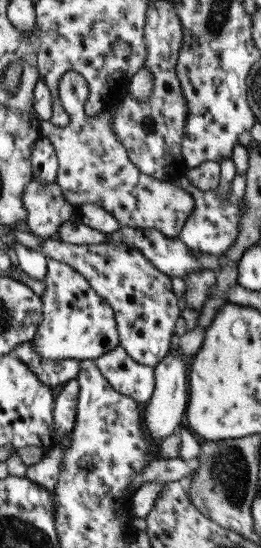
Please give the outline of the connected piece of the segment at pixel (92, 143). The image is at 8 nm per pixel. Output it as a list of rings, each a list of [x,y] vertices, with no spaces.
[[[74,72],[64,73],[59,79],[58,97],[64,111],[69,115],[68,125],[61,128],[56,127],[49,120],[41,120],[39,123],[40,135],[49,139],[55,151],[57,159],[55,182],[58,184],[64,199],[68,200],[75,209],[82,204],[99,205],[112,214],[119,227],[152,228],[167,238],[177,238],[185,219],[194,208],[193,198],[181,187],[176,187],[173,182],[158,181],[138,171],[128,159],[125,147],[112,131],[111,109],[115,108],[114,105],[106,105],[98,113],[88,116],[83,110],[86,96],[87,85],[82,76]]]

